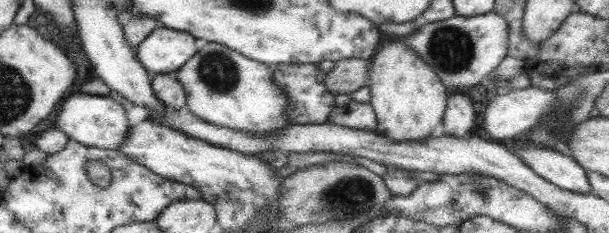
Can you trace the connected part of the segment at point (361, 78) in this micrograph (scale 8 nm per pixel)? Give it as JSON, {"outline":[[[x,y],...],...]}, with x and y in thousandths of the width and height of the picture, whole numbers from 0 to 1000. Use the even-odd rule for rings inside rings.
{"outline":[[[586,249],[560,253],[534,322],[534,369],[548,403],[575,403],[604,356],[608,262]]]}

